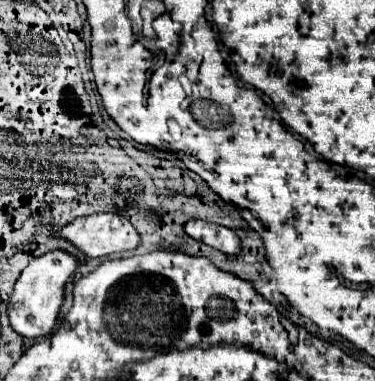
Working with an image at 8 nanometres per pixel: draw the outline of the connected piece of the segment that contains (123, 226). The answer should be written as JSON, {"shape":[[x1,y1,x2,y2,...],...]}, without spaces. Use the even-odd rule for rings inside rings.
{"shape":[[117,213,77,217,69,225,55,231,53,237,73,243,87,257,105,257,109,253,135,251,139,245,139,233,125,217]]}

